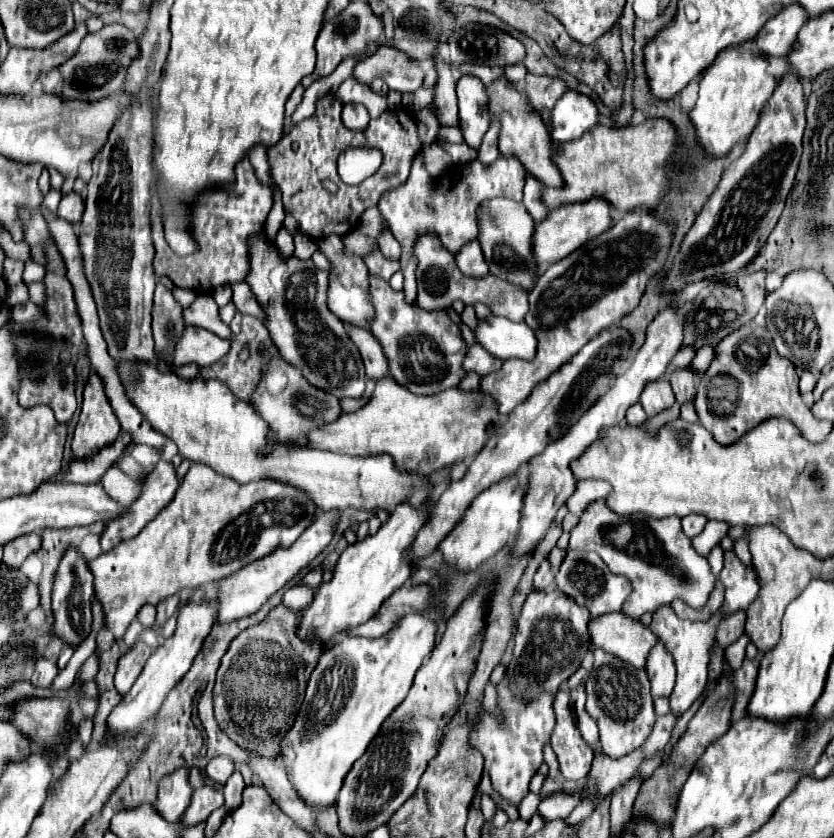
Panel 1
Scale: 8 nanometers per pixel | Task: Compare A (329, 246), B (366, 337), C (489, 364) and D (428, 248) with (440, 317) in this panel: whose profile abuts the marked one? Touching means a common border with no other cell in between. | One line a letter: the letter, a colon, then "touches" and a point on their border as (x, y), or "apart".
A: touches (371, 301)
B: touches (382, 348)
C: touches (463, 359)
D: touches (427, 309)

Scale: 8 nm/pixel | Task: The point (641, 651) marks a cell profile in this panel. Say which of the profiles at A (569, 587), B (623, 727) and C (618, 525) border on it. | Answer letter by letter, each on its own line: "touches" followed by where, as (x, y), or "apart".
A: touches (606, 613)
B: touches (619, 658)
C: touches (629, 615)

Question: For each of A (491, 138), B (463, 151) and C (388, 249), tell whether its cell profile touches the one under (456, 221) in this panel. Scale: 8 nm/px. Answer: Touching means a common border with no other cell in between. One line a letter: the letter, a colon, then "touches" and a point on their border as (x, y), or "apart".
A: touches (489, 163)
B: touches (466, 163)
C: touches (396, 239)

